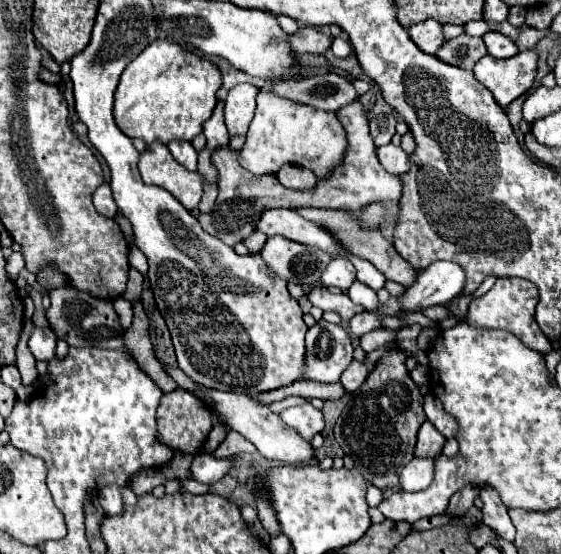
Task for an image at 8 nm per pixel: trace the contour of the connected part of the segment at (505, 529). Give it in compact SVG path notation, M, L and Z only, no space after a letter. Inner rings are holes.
M479 487L479 497L483 501L483 521L487 521L487 525L499 535L515 535L515 527L511 523L507 507L503 505L501 497L497 497L497 491Z

